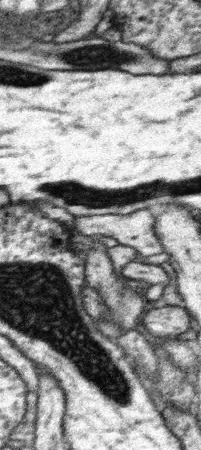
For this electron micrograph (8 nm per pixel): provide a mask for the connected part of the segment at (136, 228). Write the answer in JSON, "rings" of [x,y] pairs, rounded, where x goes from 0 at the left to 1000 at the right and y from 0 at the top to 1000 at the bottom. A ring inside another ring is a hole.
{"rings":[[[701,462],[647,476],[498,476],[468,480],[373,480],[363,509],[418,524],[532,524],[592,542],[682,553],[711,571],[776,569],[821,560],[761,502],[771,482],[746,464]]]}

